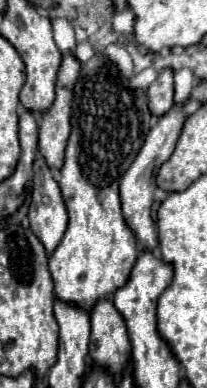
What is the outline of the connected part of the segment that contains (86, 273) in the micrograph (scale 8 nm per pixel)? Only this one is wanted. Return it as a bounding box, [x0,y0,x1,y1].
[49,54,151,312]

